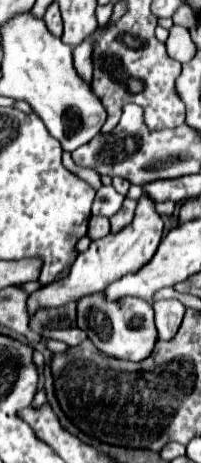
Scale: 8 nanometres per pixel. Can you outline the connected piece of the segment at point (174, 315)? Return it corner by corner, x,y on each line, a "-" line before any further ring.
168,299
168,301
156,301
152,307
154,307
154,315
156,315
158,337
172,339
182,323
184,305
178,299

